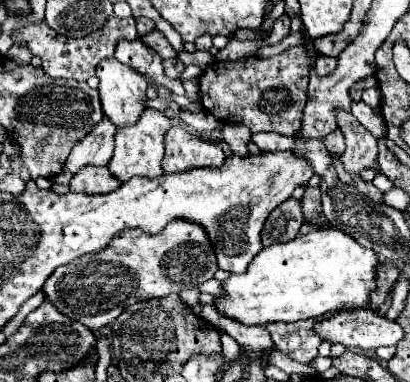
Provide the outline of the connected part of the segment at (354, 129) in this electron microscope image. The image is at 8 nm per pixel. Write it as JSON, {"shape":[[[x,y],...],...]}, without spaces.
{"shape":[[[351,112],[337,114],[339,130],[345,136],[347,150],[341,154],[341,162],[347,172],[361,172],[363,168],[377,168],[377,138],[363,128]]]}

